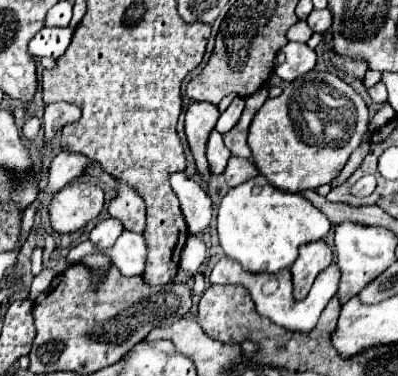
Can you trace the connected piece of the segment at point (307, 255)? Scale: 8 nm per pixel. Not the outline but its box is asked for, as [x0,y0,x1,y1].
[290,240,334,300]

